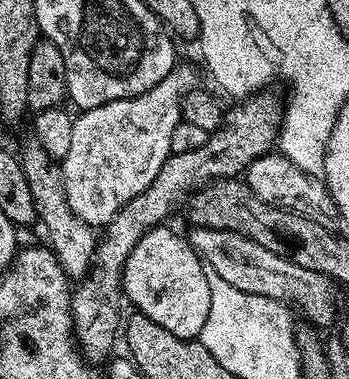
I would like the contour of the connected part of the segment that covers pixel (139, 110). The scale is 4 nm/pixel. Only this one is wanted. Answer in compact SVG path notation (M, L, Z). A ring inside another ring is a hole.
M184 63L177 64L171 73L150 91L130 99L118 99L102 107L85 109L73 120L73 134L70 135L70 151L59 162L64 180L66 199L70 210L78 219L93 227L103 227L114 219L114 215L130 199L142 195L150 183L162 171L166 159L172 156L172 136L182 120L182 91L197 88L196 73Z

